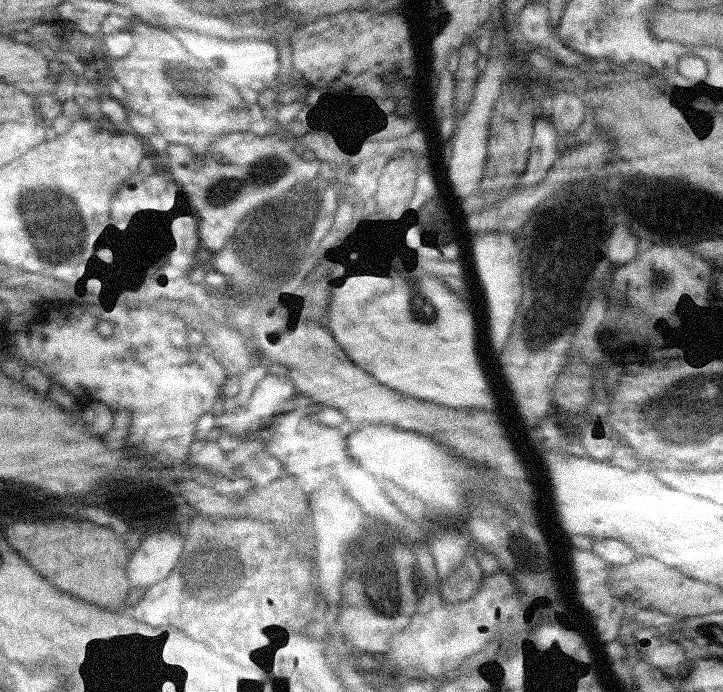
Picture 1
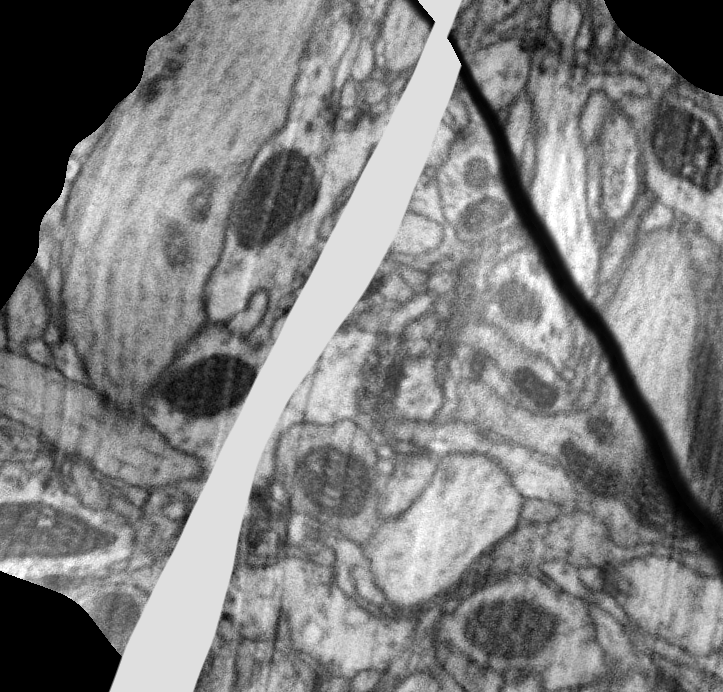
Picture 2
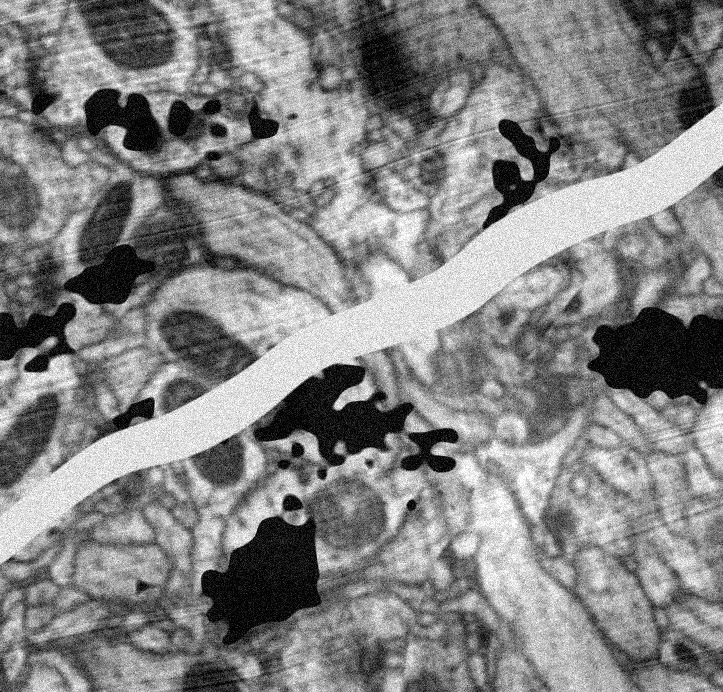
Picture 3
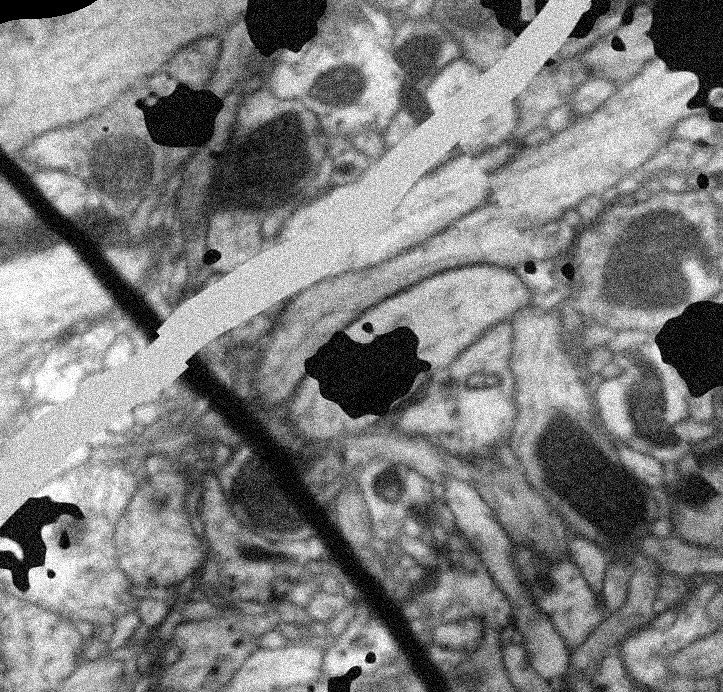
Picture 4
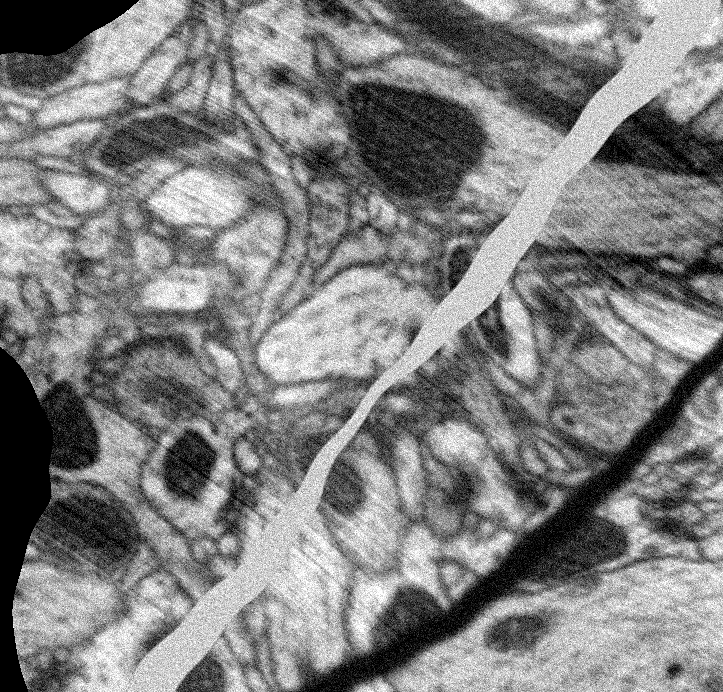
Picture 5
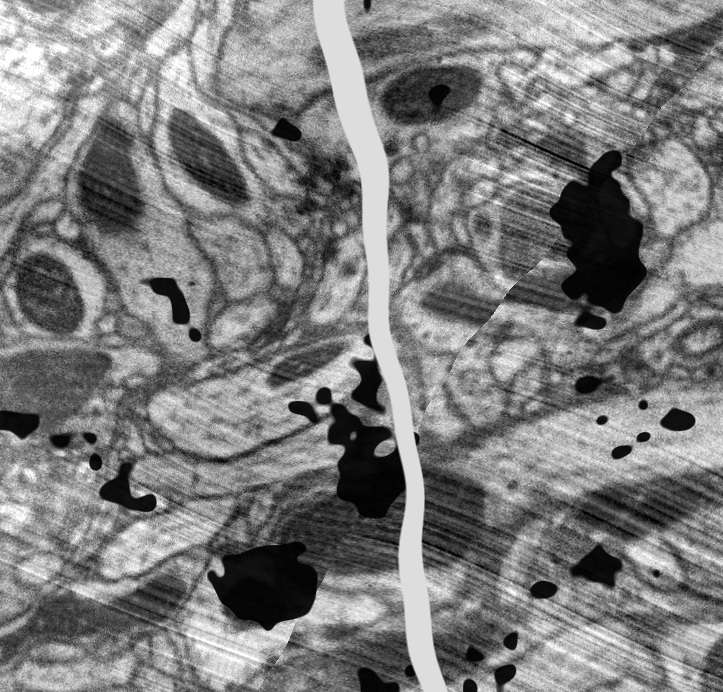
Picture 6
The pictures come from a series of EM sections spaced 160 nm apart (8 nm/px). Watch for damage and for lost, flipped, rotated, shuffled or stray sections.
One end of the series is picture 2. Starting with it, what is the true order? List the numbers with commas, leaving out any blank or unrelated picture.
2, 5, 6, 4, 1, 3

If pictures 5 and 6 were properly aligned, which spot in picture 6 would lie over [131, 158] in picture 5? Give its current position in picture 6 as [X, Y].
[78, 604]

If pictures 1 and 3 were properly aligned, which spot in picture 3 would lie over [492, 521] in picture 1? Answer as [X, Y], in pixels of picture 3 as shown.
[521, 406]

